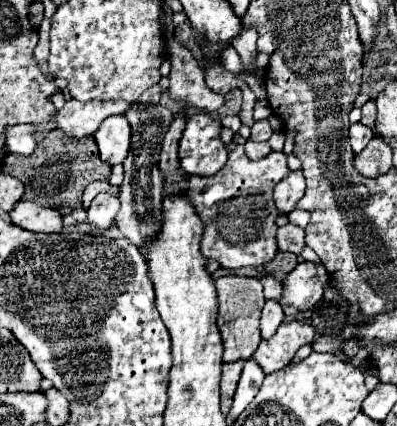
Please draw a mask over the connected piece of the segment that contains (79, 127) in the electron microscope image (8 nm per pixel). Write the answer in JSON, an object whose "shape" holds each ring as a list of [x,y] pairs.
{"shape":[[[69,99],[65,103],[65,107],[57,113],[55,121],[61,131],[69,133],[71,137],[81,139],[85,135],[93,135],[105,117],[125,113],[125,109],[129,109],[129,105],[131,103],[127,103],[127,101],[87,101],[87,103],[81,103],[81,101]]]}

